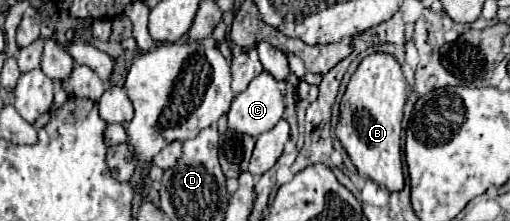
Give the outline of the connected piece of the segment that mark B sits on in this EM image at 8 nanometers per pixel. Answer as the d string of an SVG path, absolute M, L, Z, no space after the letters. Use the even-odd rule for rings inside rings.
M372 53L362 59L354 71L346 93L340 101L340 119L336 125L336 137L342 147L348 151L356 169L386 187L390 193L396 193L404 187L402 171L402 153L400 153L400 123L402 109L406 103L408 83L400 63L388 53Z

